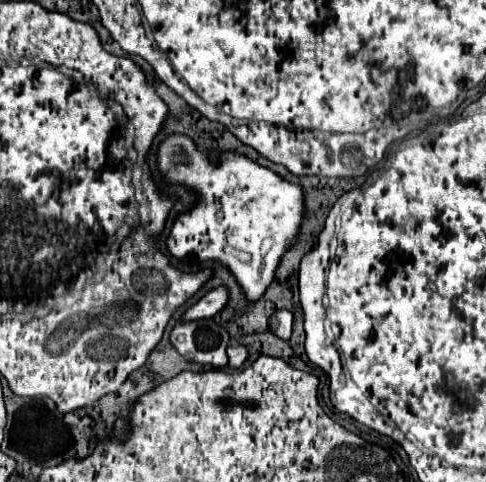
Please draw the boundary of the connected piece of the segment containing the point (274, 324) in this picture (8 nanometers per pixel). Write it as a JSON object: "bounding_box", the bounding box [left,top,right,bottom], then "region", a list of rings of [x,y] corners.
{"bounding_box":[269,310,293,340],"region":[[[279,310],[269,318],[269,330],[277,334],[281,340],[291,338],[291,326],[293,326],[293,314],[289,310]]]}

